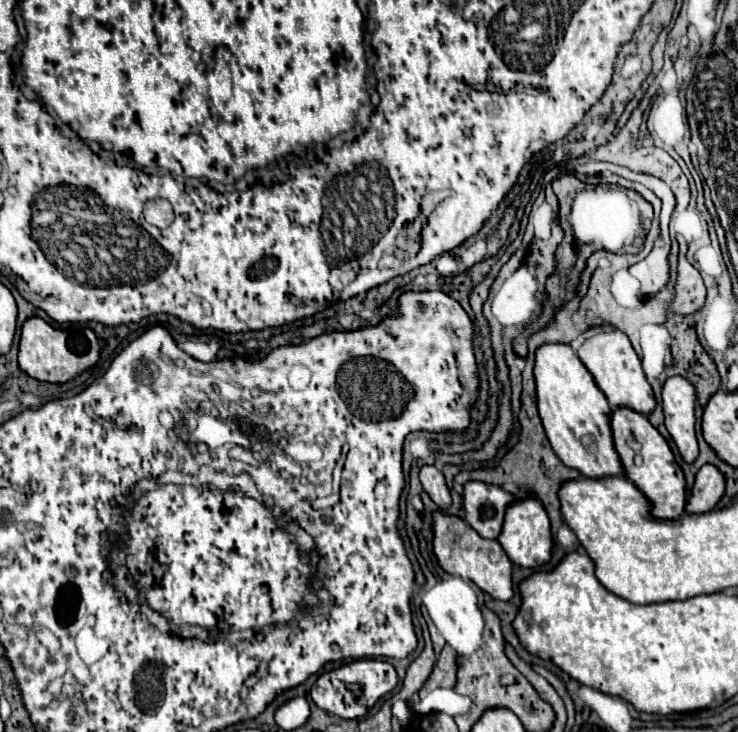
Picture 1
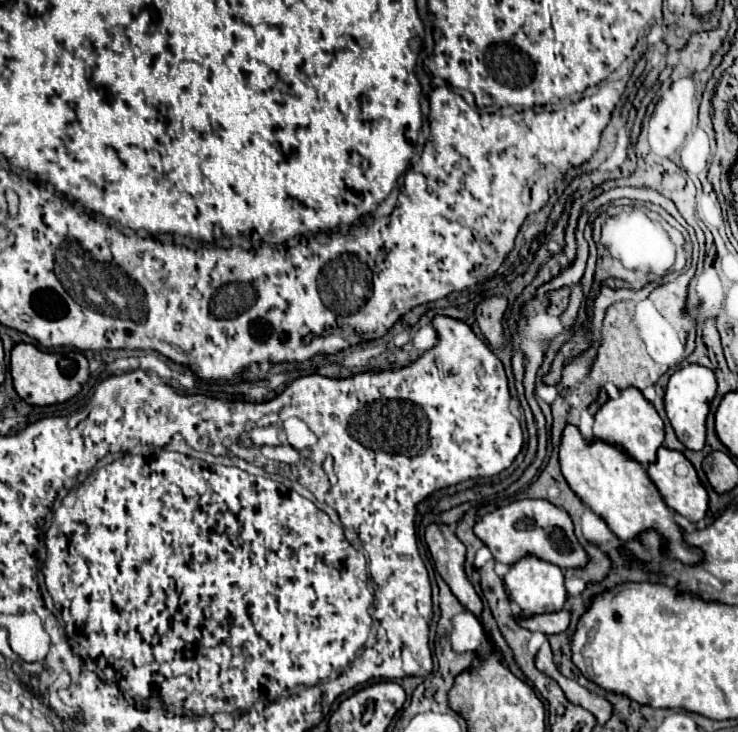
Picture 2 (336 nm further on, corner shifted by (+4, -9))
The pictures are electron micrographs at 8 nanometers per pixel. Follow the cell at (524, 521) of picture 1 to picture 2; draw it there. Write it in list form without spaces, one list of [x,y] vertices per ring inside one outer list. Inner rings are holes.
[[[522,558],[516,562],[516,566],[510,566],[508,574],[504,576],[504,584],[512,600],[520,606],[522,614],[526,618],[546,614],[546,612],[558,612],[566,604],[566,588],[564,588],[564,570],[558,566],[552,566],[550,562],[540,562],[538,558]]]

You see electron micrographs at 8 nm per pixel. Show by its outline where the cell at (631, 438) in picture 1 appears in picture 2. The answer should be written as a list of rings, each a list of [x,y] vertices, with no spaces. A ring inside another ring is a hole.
[[[660,448],[658,450],[658,458],[652,466],[648,466],[648,476],[652,478],[652,482],[656,484],[656,488],[660,490],[664,502],[676,510],[678,514],[682,514],[688,520],[702,520],[708,512],[708,492],[702,486],[702,482],[698,480],[698,474],[694,470],[694,466],[690,464],[690,460],[678,452],[678,450],[668,450],[668,448]]]

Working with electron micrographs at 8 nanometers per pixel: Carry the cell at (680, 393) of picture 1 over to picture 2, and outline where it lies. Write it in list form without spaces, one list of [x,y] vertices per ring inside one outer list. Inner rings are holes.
[[[688,364],[680,370],[676,370],[670,376],[668,388],[666,388],[666,414],[670,418],[670,424],[676,432],[676,436],[680,438],[680,442],[688,448],[688,450],[702,450],[704,442],[706,442],[706,416],[710,412],[710,402],[716,396],[716,376],[710,368],[700,366],[700,364]]]

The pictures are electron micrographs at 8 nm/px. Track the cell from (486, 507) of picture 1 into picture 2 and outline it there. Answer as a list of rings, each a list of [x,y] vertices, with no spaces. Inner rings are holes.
[[[516,500],[504,508],[498,508],[474,526],[474,534],[490,548],[494,560],[506,566],[516,564],[524,556],[536,556],[560,566],[562,570],[584,568],[590,562],[590,556],[574,534],[570,514],[548,500]]]

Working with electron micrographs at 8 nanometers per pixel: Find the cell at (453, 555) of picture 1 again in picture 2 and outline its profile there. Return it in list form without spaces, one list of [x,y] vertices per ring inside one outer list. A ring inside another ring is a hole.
[[[560,610],[556,614],[540,614],[536,618],[524,618],[520,624],[532,632],[536,630],[544,634],[560,634],[566,632],[570,626],[570,612]]]

